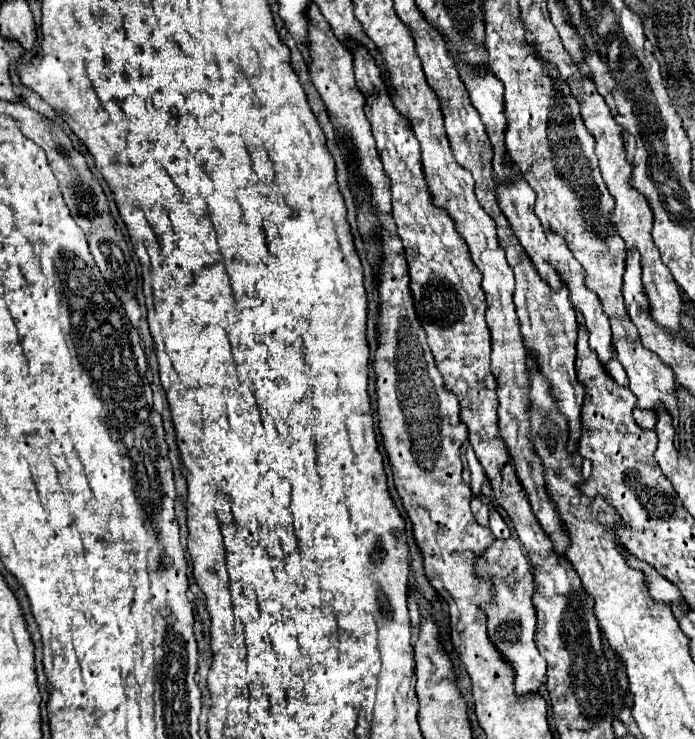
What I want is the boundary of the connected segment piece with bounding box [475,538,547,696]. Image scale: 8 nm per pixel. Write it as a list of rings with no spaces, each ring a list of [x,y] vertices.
[[[495,540],[489,548],[485,548],[475,562],[475,576],[479,580],[491,582],[491,600],[481,604],[481,610],[487,616],[487,636],[501,658],[511,664],[515,672],[515,692],[517,696],[537,694],[545,682],[547,662],[541,658],[535,646],[535,608],[531,604],[531,596],[535,590],[533,568],[525,556],[525,550],[519,540]]]

